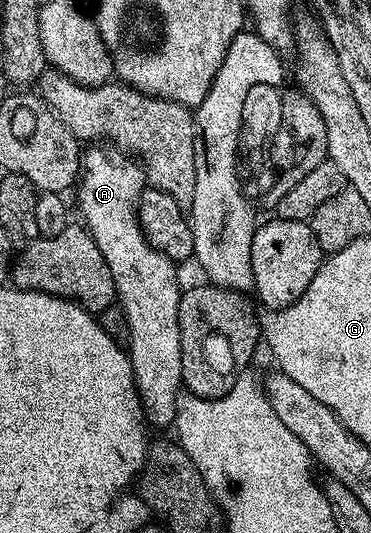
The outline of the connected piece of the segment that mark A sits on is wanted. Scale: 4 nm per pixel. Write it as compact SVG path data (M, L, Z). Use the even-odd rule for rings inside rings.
M91 147L82 154L81 172L77 178L79 189L79 209L83 212L82 220L92 239L97 243L109 271L113 275L117 304L129 319L129 339L126 348L129 350L135 386L139 399L143 403L146 420L152 426L170 426L175 420L177 399L183 384L181 367L181 331L179 330L179 294L181 284L175 274L176 262L170 261L161 251L157 251L147 241L143 228L139 226L139 197L145 188L143 166L134 156L111 147Z

